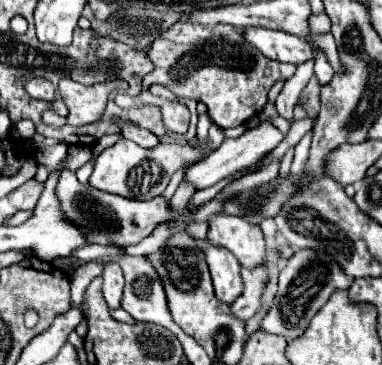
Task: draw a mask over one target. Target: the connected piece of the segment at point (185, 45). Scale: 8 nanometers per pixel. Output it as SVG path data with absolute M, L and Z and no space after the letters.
M176 22L166 32L156 36L148 44L146 52L148 52L148 58L154 64L154 70L144 78L144 86L146 84L148 86L162 84L162 86L170 88L170 92L178 100L190 98L190 100L196 100L196 102L204 102L206 108L208 108L208 116L220 128L240 126L240 124L248 122L250 118L254 118L256 114L260 114L262 108L266 106L268 90L278 80L288 80L296 72L294 64L282 64L282 62L276 62L276 60L270 60L270 58L258 54L256 48L252 48L250 44L244 42L242 30L230 28L230 26L208 28L208 26L194 26L194 24L186 24L186 22Z

